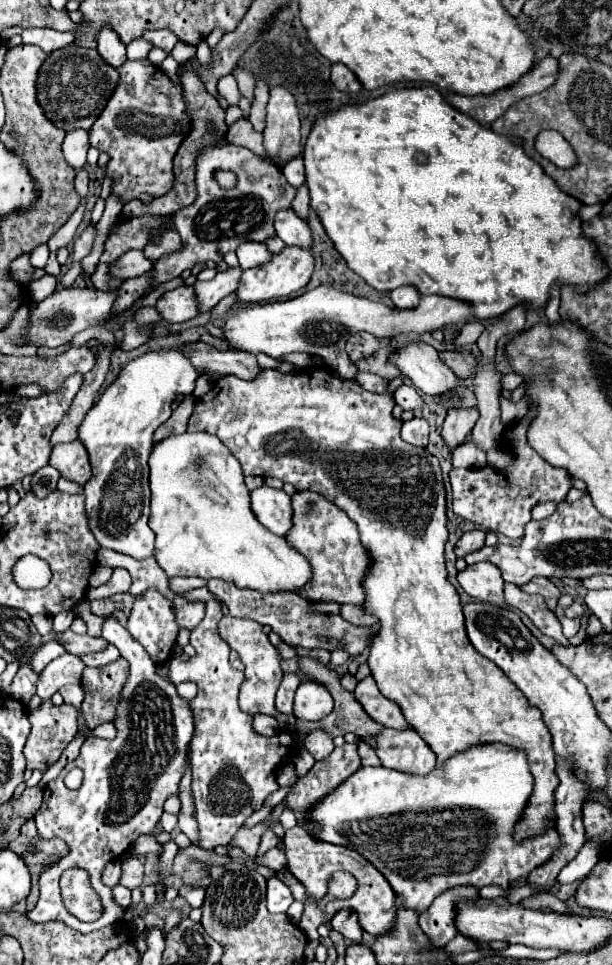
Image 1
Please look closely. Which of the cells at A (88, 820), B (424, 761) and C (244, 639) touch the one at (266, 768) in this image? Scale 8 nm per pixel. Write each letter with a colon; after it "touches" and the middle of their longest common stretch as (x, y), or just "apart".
A: touches (192, 733)
B: apart
C: touches (238, 699)

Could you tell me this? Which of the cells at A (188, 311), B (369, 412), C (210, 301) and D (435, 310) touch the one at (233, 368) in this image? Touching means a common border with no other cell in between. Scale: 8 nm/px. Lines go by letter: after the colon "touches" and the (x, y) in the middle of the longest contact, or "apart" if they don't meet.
A: apart
B: touches (241, 378)
C: apart
D: touches (241, 351)

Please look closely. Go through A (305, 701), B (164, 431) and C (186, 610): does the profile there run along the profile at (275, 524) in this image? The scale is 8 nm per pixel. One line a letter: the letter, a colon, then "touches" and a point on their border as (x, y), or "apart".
A: apart
B: apart
C: apart

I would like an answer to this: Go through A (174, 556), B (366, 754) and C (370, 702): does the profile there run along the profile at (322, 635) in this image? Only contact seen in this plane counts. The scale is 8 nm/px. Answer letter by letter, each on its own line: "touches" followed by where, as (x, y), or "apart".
A: touches (253, 589)
B: apart
C: apart

